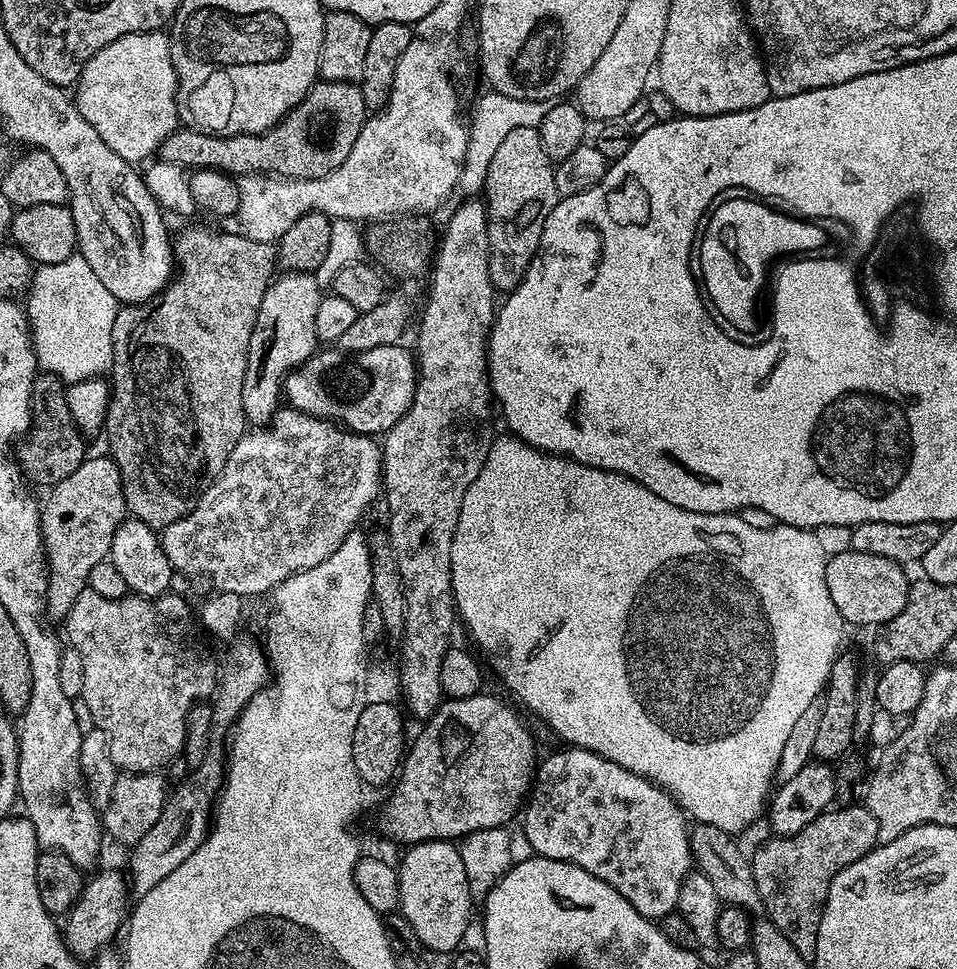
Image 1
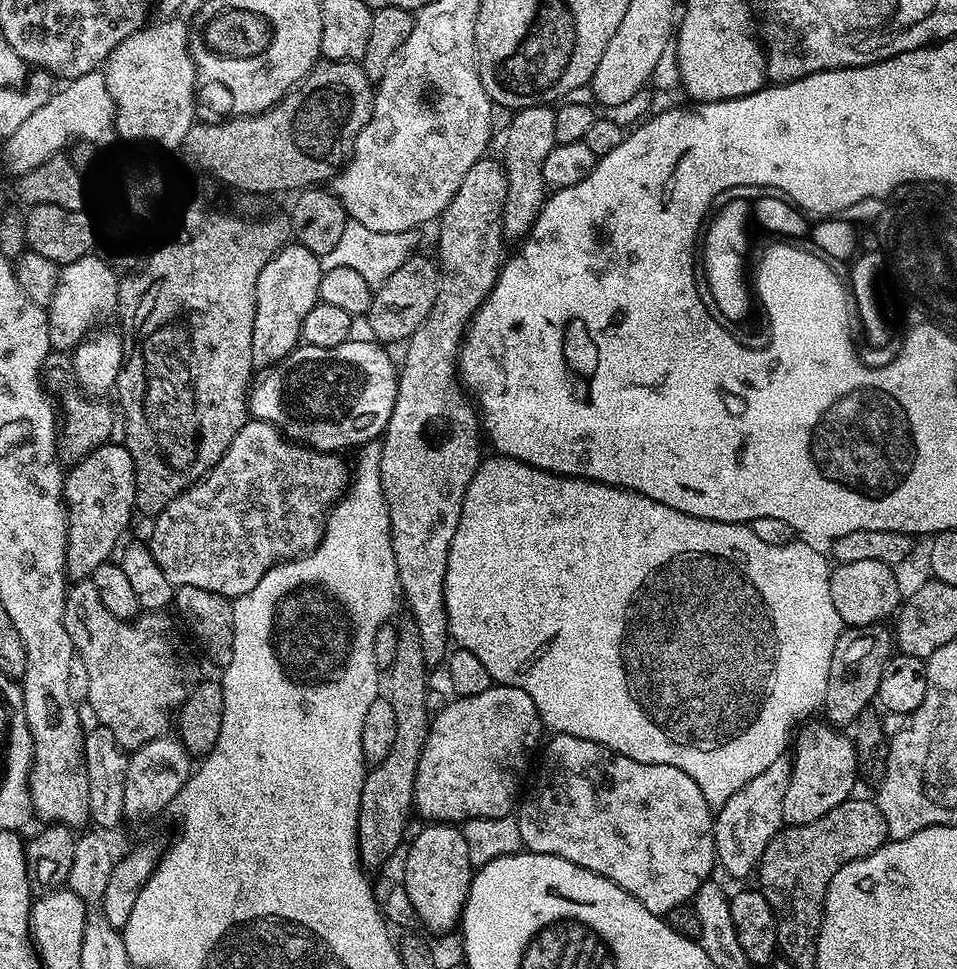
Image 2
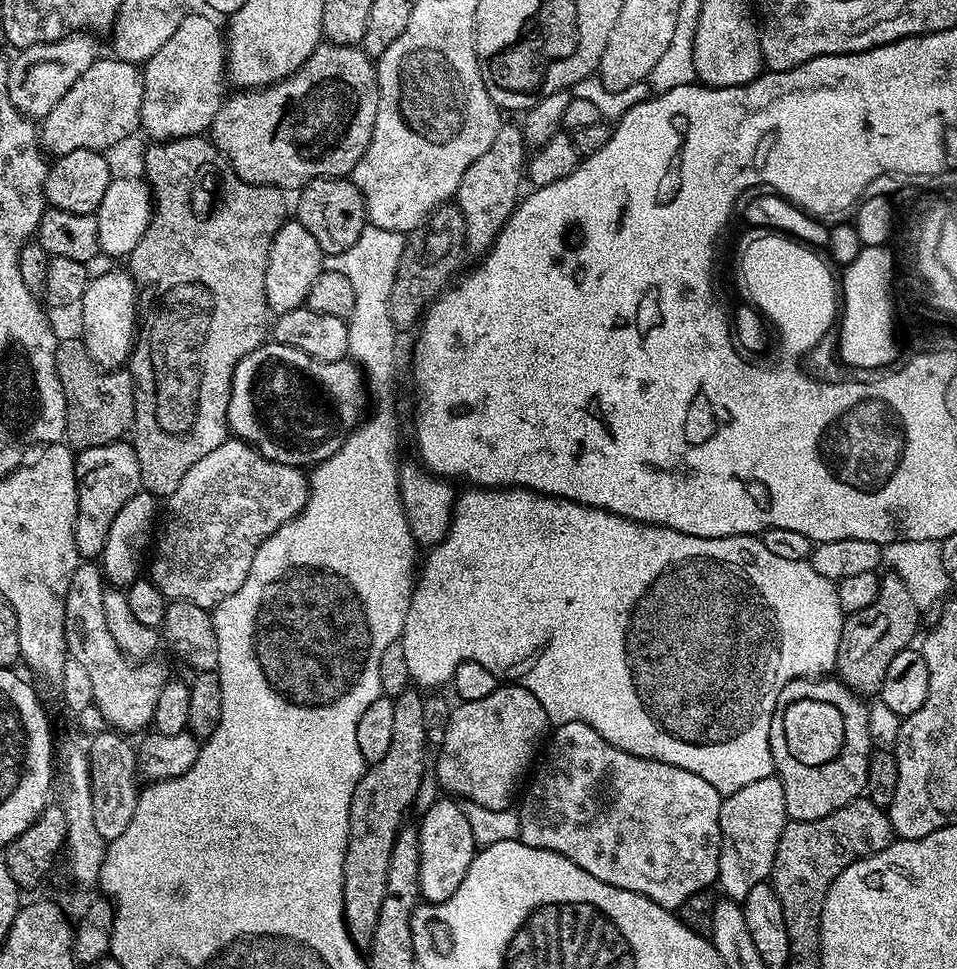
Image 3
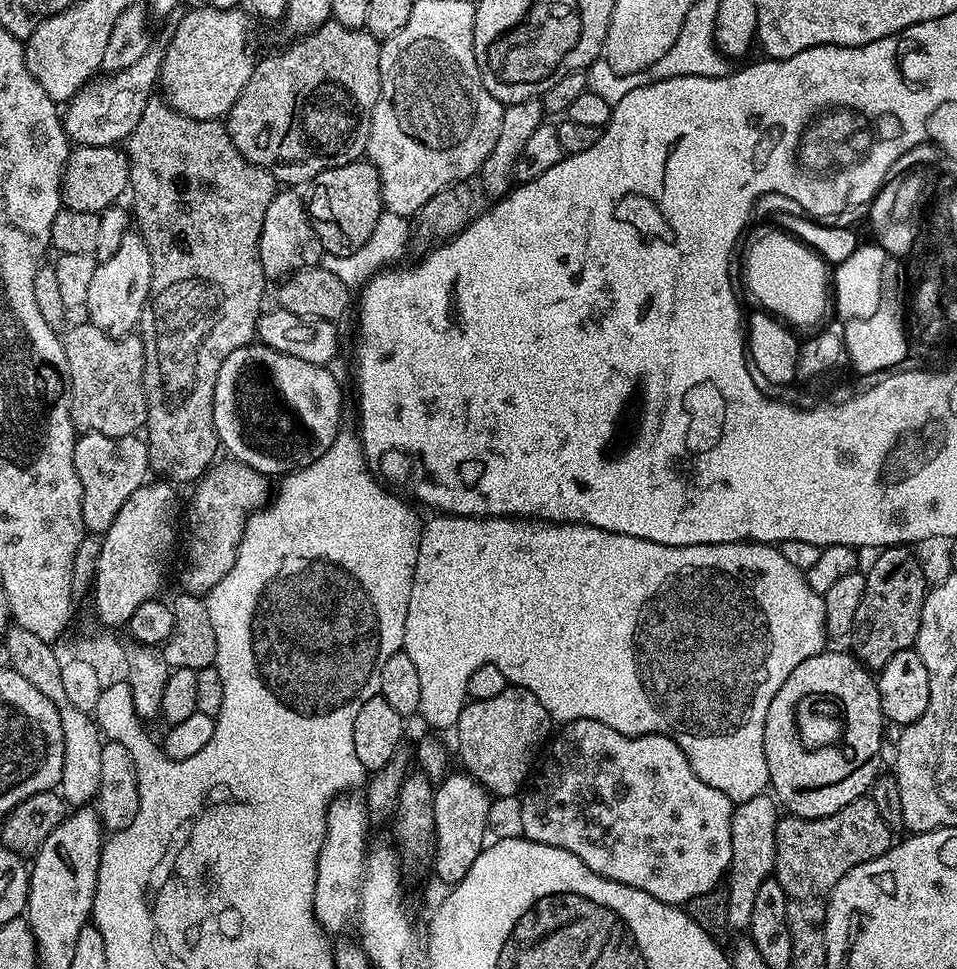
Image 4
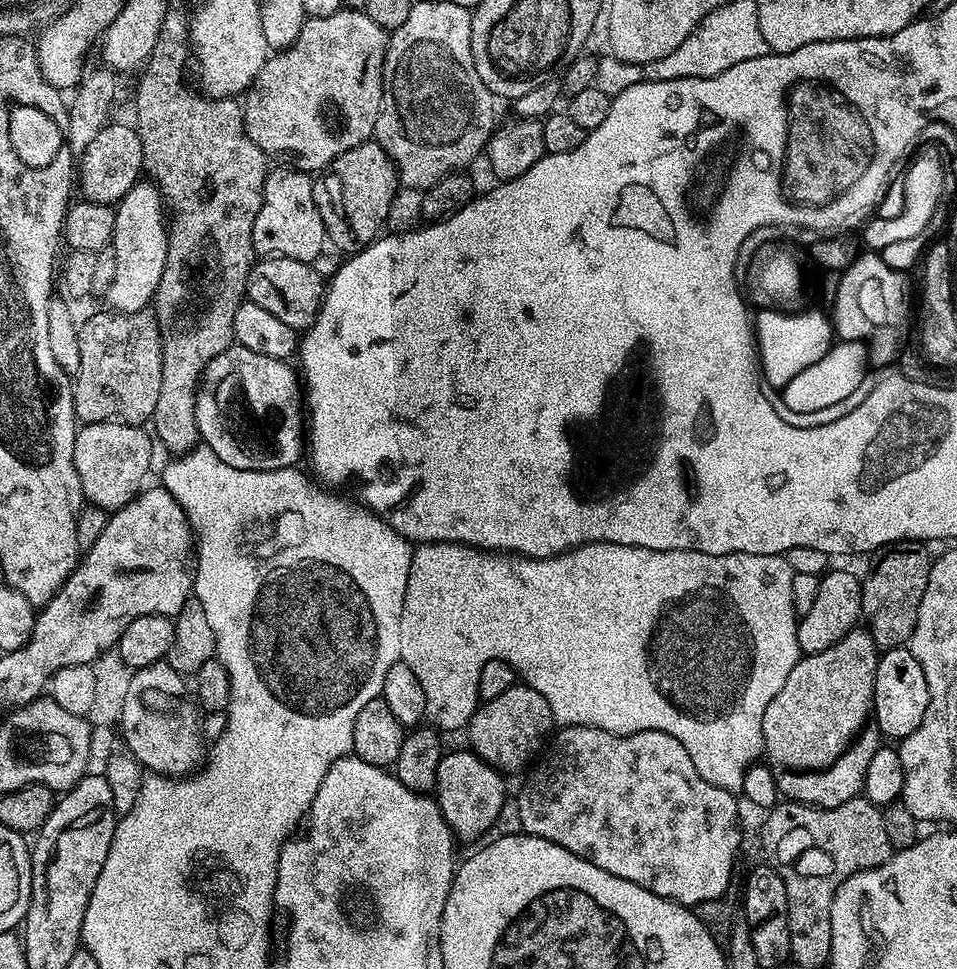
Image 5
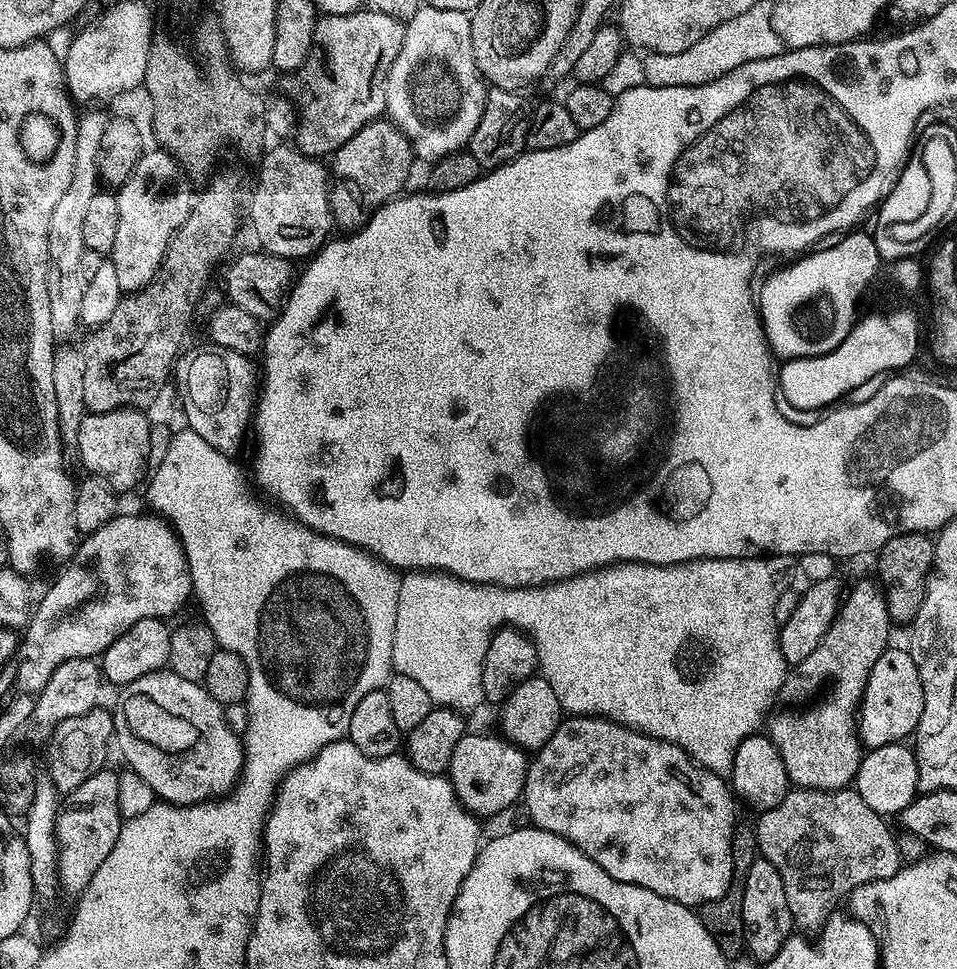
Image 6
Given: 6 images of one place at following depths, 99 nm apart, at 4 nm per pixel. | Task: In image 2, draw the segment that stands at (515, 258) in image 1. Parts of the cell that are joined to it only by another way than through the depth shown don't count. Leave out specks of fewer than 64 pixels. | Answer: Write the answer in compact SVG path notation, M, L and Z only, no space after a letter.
M539 104L519 109L508 124L508 133L504 136L504 156L502 163L508 189L502 214L503 234L509 241L516 242L528 235L536 216L542 210L546 199L546 189L542 182L542 162L546 154L557 144L554 138L554 118L556 108Z

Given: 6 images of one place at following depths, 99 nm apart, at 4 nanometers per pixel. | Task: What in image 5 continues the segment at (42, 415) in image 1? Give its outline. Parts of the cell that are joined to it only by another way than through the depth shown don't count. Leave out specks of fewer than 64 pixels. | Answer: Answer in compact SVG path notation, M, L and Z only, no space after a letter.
M151 311L96 312L78 327L78 370L74 373L72 401L81 425L118 422L144 426L158 406L162 386L160 321Z

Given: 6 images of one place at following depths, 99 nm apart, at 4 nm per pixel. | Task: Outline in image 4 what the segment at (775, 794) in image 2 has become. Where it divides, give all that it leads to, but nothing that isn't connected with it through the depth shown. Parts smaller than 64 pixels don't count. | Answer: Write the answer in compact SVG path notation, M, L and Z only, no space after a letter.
M759 794L741 800L732 809L730 822L730 862L725 873L724 893L727 902L727 920L734 931L747 931L754 910L755 895L764 880L773 875L776 866L776 822L778 804L771 795Z

